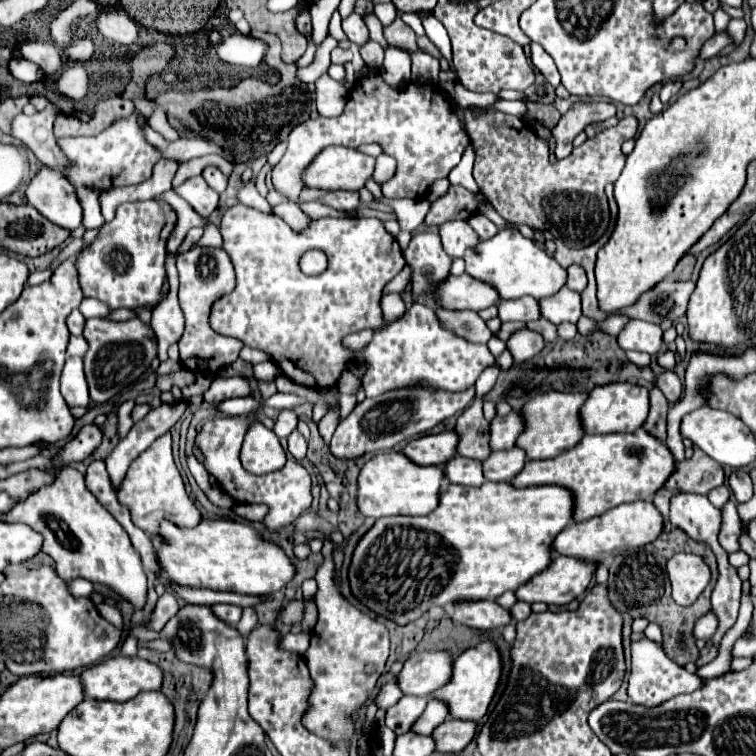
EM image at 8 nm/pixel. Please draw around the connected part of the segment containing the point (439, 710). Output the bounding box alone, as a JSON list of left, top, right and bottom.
[410,700,448,736]

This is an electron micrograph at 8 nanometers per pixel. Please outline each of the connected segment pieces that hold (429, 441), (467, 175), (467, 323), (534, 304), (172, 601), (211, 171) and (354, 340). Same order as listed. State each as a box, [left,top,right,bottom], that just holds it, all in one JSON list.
[[404,430,458,466],[448,146,478,192],[436,308,492,344],[498,296,540,322],[152,590,180,632],[202,166,228,192],[344,330,374,352]]

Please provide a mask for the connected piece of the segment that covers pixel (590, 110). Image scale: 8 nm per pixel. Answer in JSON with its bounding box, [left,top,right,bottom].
[552,102,616,158]

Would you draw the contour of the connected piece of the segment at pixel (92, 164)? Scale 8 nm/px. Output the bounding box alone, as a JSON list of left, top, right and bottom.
[58,116,160,190]

